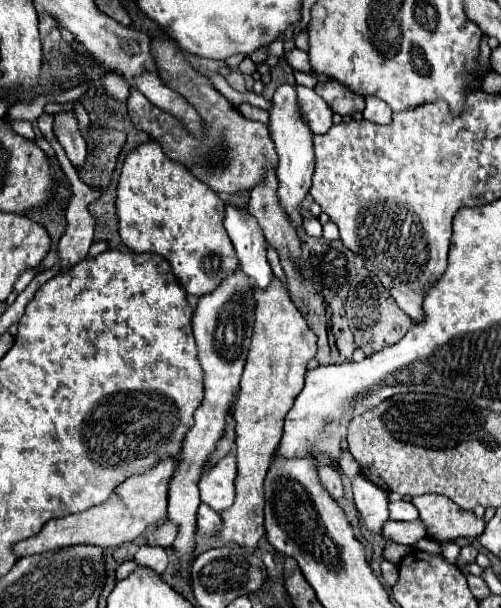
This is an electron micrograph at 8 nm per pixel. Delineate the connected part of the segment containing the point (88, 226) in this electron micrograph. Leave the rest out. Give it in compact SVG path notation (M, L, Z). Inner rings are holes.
M43 113L37 119L41 133L54 149L54 153L56 153L56 157L58 157L58 161L60 161L60 167L62 167L62 171L66 173L70 185L72 185L72 199L70 199L70 205L68 205L68 209L66 209L66 221L68 221L68 225L66 225L66 233L62 235L60 245L58 245L57 248L58 257L60 257L57 268L62 267L62 269L64 269L64 267L72 267L72 265L76 265L76 263L80 263L82 259L88 257L88 249L90 249L90 245L92 245L92 235L94 235L94 219L92 219L92 215L88 213L88 201L94 201L96 191L94 191L92 187L88 187L86 183L82 183L82 179L78 177L78 171L76 171L76 169L72 167L72 163L68 161L64 149L60 147L60 143L56 141L56 137L53 134L53 121L54 117L46 113Z

